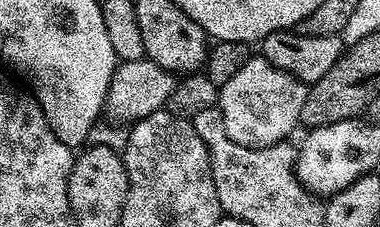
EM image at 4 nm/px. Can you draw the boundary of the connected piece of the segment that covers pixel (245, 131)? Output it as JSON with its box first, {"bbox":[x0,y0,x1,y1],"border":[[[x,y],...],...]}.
{"bbox":[219,57,308,147],"border":[[[251,57],[219,89],[221,120],[227,129],[227,137],[239,145],[266,147],[286,142],[301,123],[303,101],[307,101],[308,86],[290,71],[277,67],[270,59]]]}

